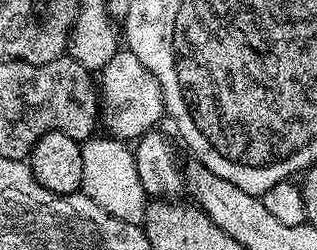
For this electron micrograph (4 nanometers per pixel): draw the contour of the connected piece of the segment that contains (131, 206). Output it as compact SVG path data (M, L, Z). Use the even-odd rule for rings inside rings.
M96 135L82 142L82 147L82 193L117 219L142 222L143 210L148 204L149 196L143 190L141 179L138 178L137 163L132 146L110 135Z

